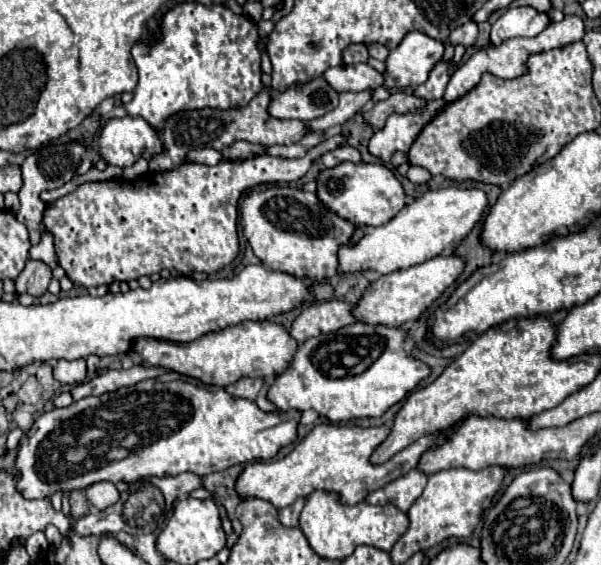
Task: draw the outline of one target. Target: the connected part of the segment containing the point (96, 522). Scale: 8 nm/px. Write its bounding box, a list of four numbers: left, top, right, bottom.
[74,492,136,535]

